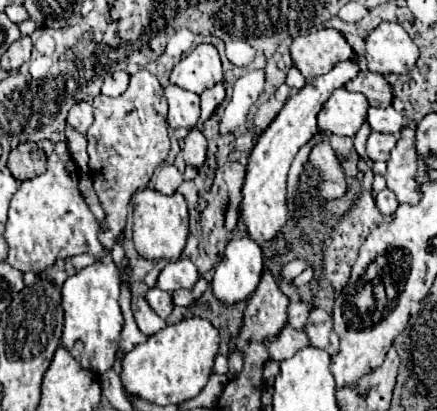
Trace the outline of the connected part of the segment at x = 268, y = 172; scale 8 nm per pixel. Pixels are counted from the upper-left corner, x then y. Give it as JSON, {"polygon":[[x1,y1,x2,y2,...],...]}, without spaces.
{"polygon":[[352,58,352,60,338,62,328,74,316,76,314,80,306,82,304,88,300,88,296,94,292,94,286,100,278,116,272,120,272,124,264,130,264,134,258,138,256,146,252,148,252,156,242,186,242,202,238,204,238,220,244,224,246,234,258,246,264,246,266,242,276,238,276,234,282,232,282,228,286,226,286,218,288,218,286,176,298,150,318,132,316,114,320,112,322,104,328,100,332,90,342,88,346,82,356,78,358,72,360,72,360,60]]}

